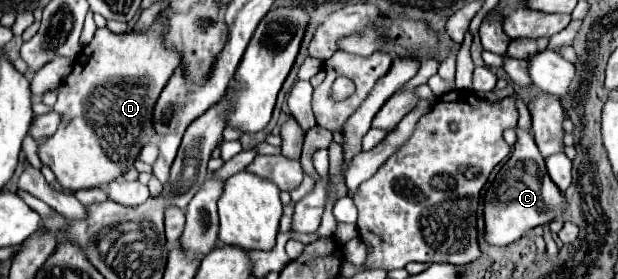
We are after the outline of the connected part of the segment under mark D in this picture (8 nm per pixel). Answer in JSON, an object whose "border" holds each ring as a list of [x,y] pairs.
{"border":[[[154,20],[154,24],[144,34],[114,34],[108,28],[98,28],[92,42],[82,48],[78,60],[72,66],[72,72],[62,82],[58,102],[54,104],[54,110],[62,112],[64,120],[58,132],[48,138],[48,142],[38,150],[40,160],[52,168],[52,172],[56,174],[56,182],[64,192],[100,188],[122,178],[134,166],[142,146],[154,136],[154,104],[158,102],[158,96],[174,70],[180,66],[178,52],[168,52],[164,48],[160,32],[162,20]]]}

